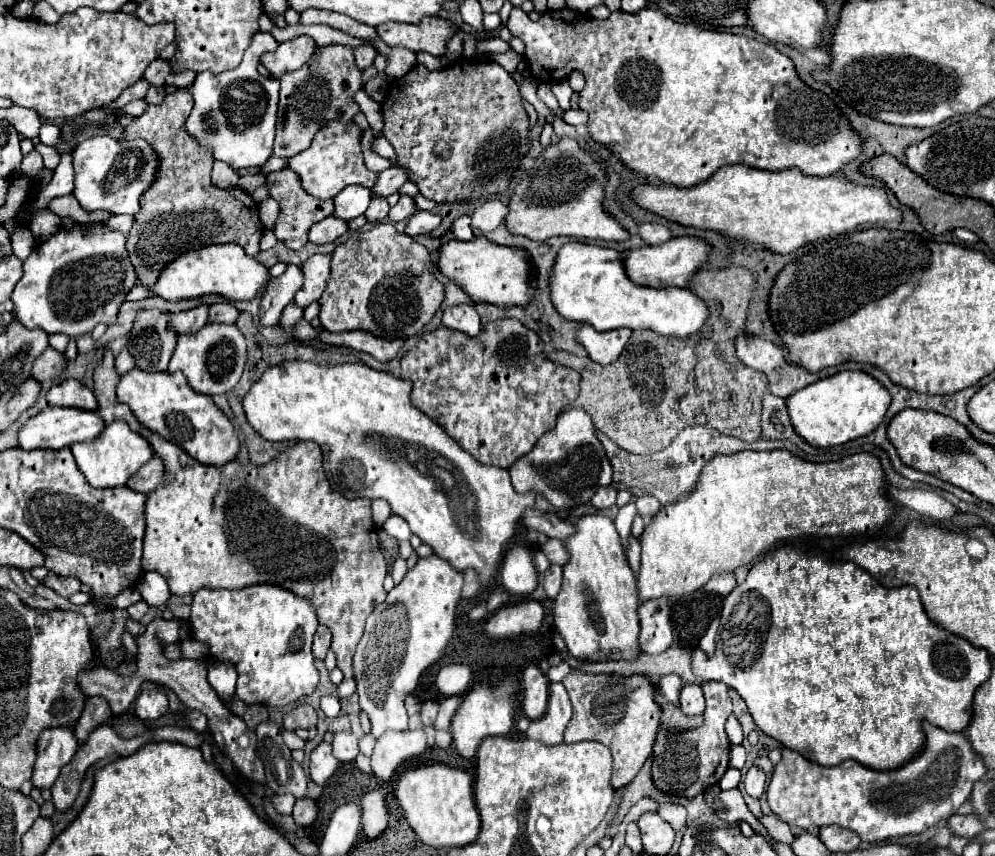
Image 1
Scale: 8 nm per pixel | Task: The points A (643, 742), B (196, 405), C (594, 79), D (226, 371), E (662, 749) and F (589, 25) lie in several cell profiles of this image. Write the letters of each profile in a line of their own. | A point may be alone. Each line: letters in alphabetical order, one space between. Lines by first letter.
A
B
C F
D
E

